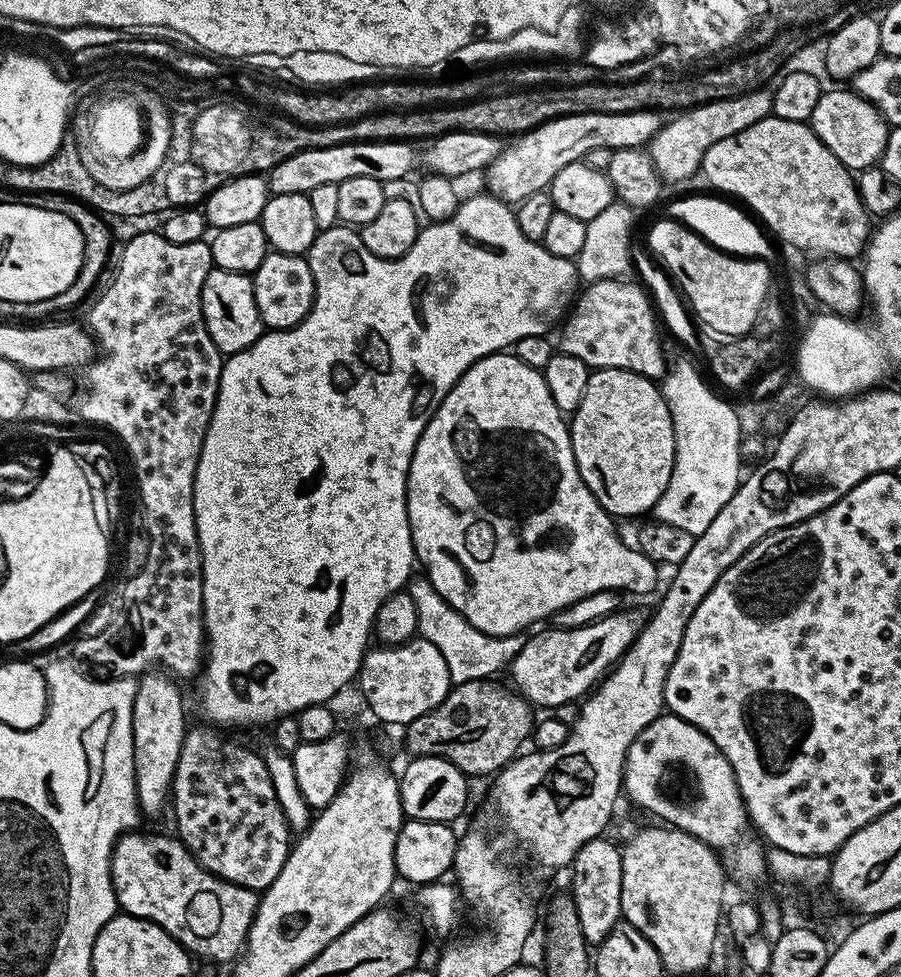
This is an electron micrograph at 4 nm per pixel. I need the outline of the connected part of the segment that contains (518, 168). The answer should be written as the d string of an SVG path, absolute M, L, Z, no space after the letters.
M659 111L631 112L630 114L578 114L563 116L557 120L546 122L533 132L525 132L515 142L503 149L496 159L488 165L487 191L509 206L522 202L522 198L530 198L530 194L543 192L551 185L554 174L562 170L562 166L570 166L583 161L590 150L597 146L617 148L644 148L656 135L662 125Z

